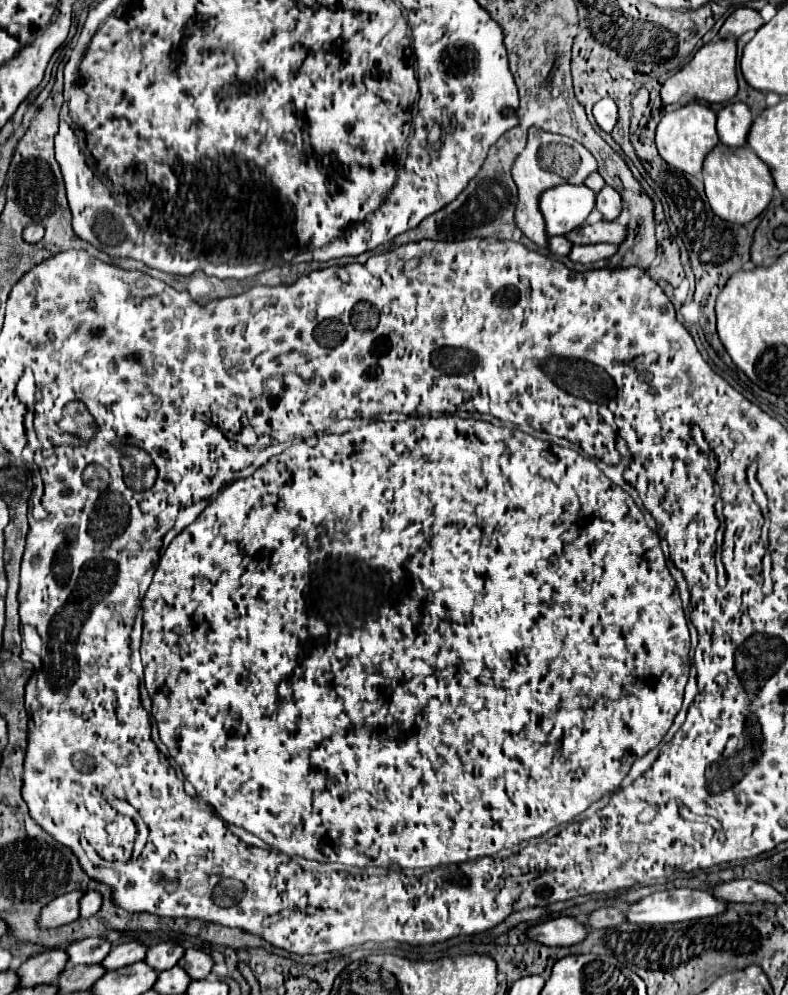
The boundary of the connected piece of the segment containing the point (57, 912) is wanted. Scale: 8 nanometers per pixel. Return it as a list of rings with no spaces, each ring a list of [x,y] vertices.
[[[71,891],[67,895],[61,895],[53,899],[49,905],[43,907],[39,925],[41,927],[61,927],[65,923],[79,919],[79,903],[83,899],[85,891]]]

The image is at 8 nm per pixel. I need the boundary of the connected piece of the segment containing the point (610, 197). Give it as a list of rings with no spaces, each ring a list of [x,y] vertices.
[[[605,185],[597,193],[597,205],[595,207],[603,213],[603,219],[607,219],[607,221],[615,221],[619,217],[621,209],[623,209],[619,193],[613,187],[609,187],[609,185]]]

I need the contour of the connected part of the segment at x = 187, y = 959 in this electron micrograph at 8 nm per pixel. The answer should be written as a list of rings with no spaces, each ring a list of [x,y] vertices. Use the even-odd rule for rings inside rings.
[[[187,949],[185,957],[179,961],[179,965],[183,969],[187,969],[191,979],[205,979],[211,973],[215,961],[211,955],[207,955],[201,949]]]

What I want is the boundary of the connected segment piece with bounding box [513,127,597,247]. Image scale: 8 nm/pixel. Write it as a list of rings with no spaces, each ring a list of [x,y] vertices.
[[[535,127],[529,129],[529,141],[525,151],[515,159],[513,165],[513,181],[519,189],[519,201],[515,209],[515,223],[517,227],[539,247],[549,245],[549,235],[545,231],[545,219],[539,213],[539,197],[549,187],[557,187],[563,183],[581,185],[589,173],[597,171],[597,161],[581,143],[565,137],[565,135],[553,135],[547,131],[539,131]]]

